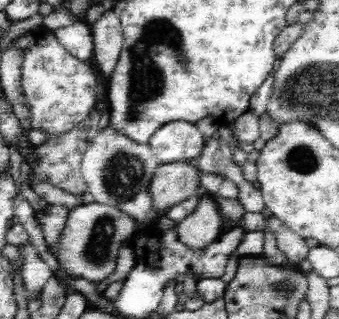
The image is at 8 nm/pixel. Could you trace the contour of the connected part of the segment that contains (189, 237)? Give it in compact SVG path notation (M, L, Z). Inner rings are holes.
M200 193L198 207L192 215L176 223L176 240L193 253L204 252L222 235L220 216L210 195Z

